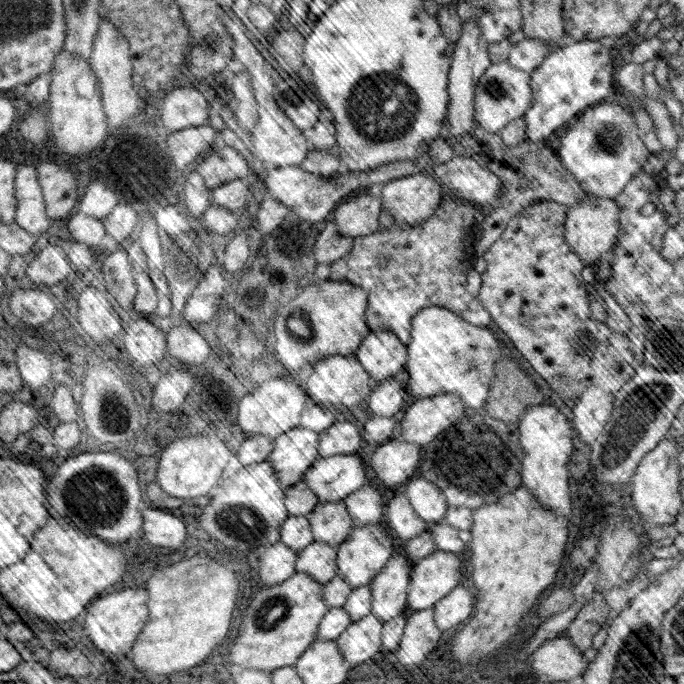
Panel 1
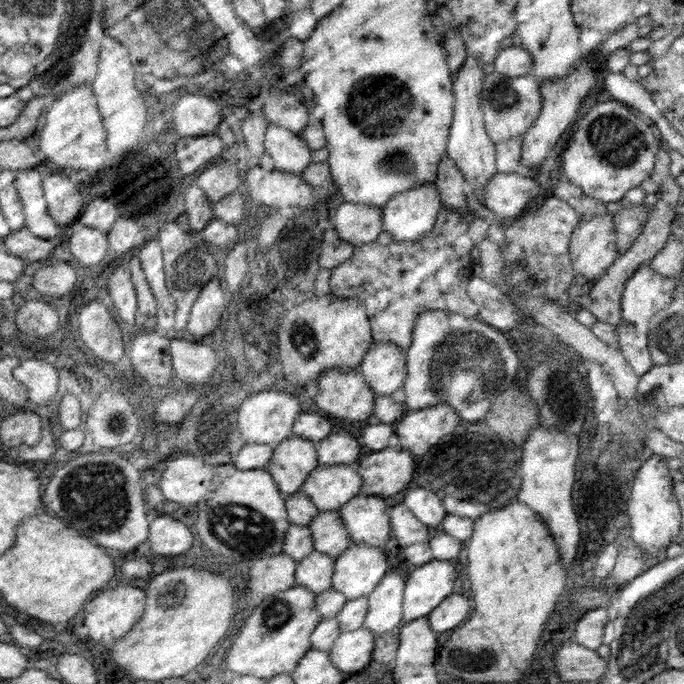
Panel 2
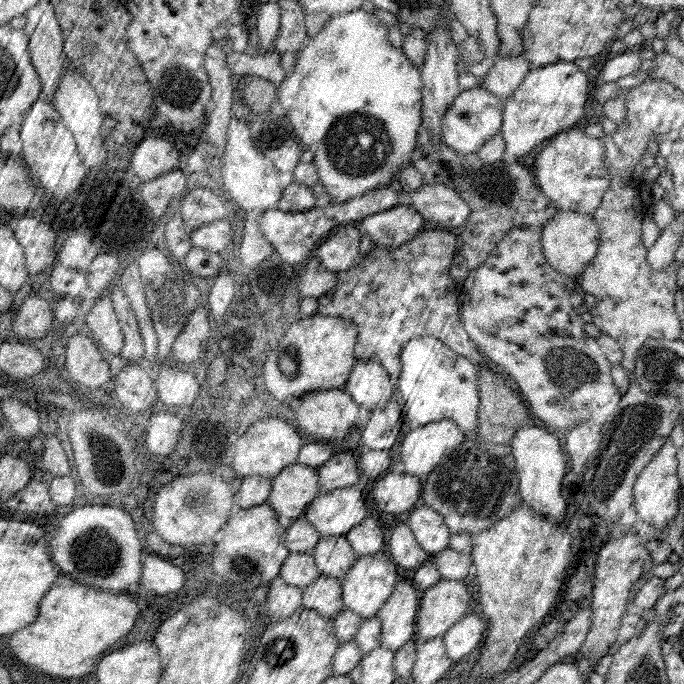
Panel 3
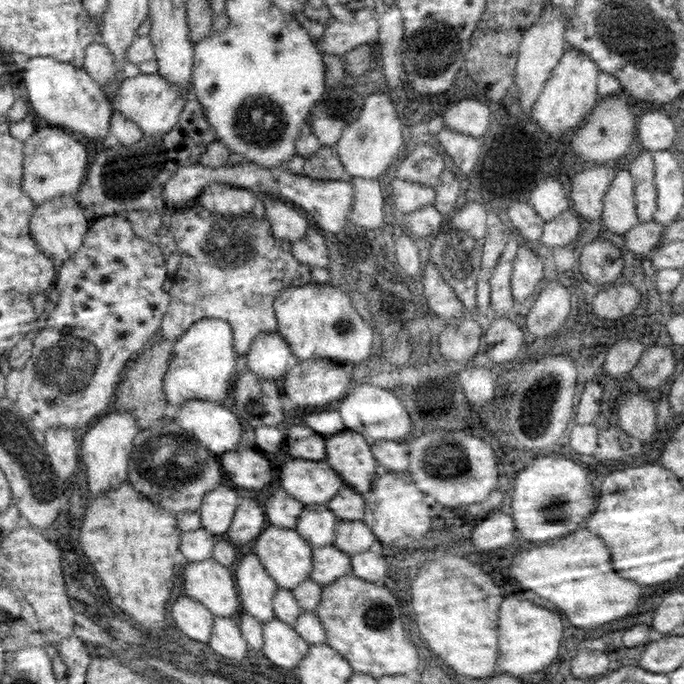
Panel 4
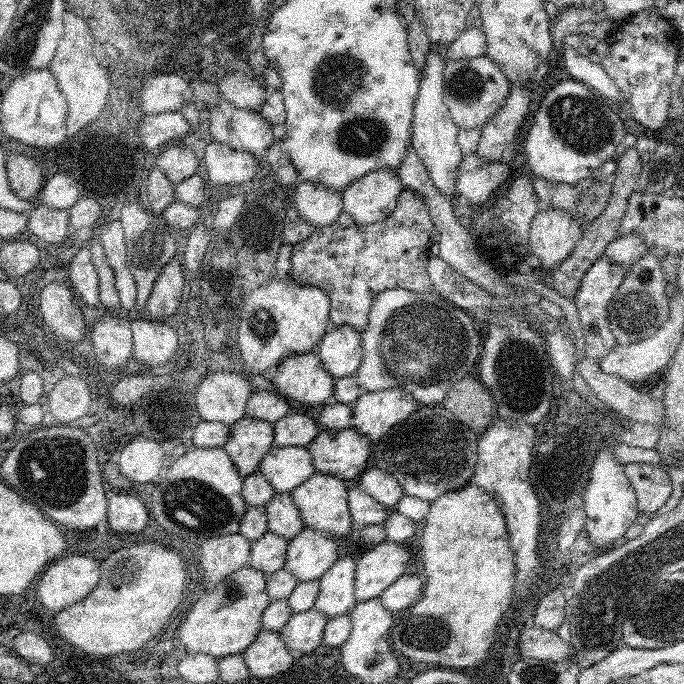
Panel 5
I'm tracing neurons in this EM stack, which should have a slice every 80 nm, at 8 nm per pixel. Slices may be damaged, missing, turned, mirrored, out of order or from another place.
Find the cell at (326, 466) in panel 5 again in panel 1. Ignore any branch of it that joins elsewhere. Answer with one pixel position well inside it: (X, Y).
(394, 462)

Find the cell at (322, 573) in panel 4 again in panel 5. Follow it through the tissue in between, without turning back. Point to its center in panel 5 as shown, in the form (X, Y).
(267, 555)

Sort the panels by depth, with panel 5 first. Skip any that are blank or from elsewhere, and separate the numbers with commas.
5, 2, 1, 3, 4

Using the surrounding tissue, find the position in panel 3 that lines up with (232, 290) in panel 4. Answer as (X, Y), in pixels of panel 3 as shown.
(398, 309)

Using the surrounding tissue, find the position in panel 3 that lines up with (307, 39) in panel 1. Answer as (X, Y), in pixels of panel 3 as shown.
(278, 81)

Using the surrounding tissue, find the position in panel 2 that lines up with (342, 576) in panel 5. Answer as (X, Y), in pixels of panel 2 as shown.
(387, 599)

